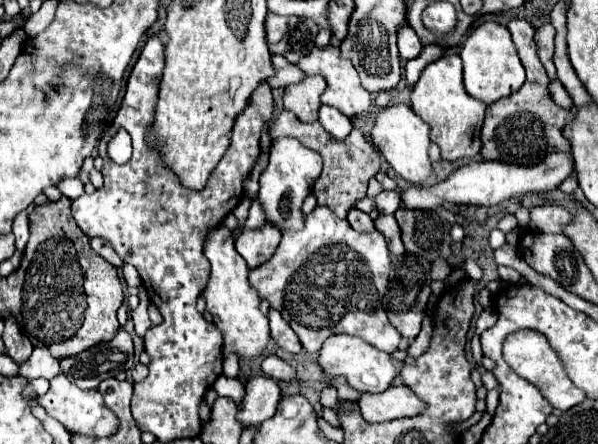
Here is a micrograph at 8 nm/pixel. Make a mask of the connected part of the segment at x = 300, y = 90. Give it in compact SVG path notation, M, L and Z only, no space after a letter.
M319 75L305 77L301 83L285 87L283 105L287 111L291 111L299 121L317 121L319 107L321 107L321 93L325 89L325 81Z

